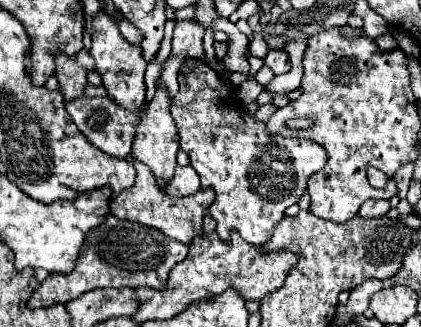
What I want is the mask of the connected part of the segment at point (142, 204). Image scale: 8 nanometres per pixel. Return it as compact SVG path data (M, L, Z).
M130 159L136 167L136 183L130 189L124 189L116 199L112 199L110 203L110 213L118 219L128 219L140 225L148 225L158 229L160 233L168 235L170 239L176 239L184 245L190 245L192 239L196 235L202 235L202 219L208 213L208 207L212 205L214 199L214 191L206 189L206 191L198 191L196 195L190 197L168 197L166 193L162 193L154 181L154 175L148 167L144 167L142 163Z

